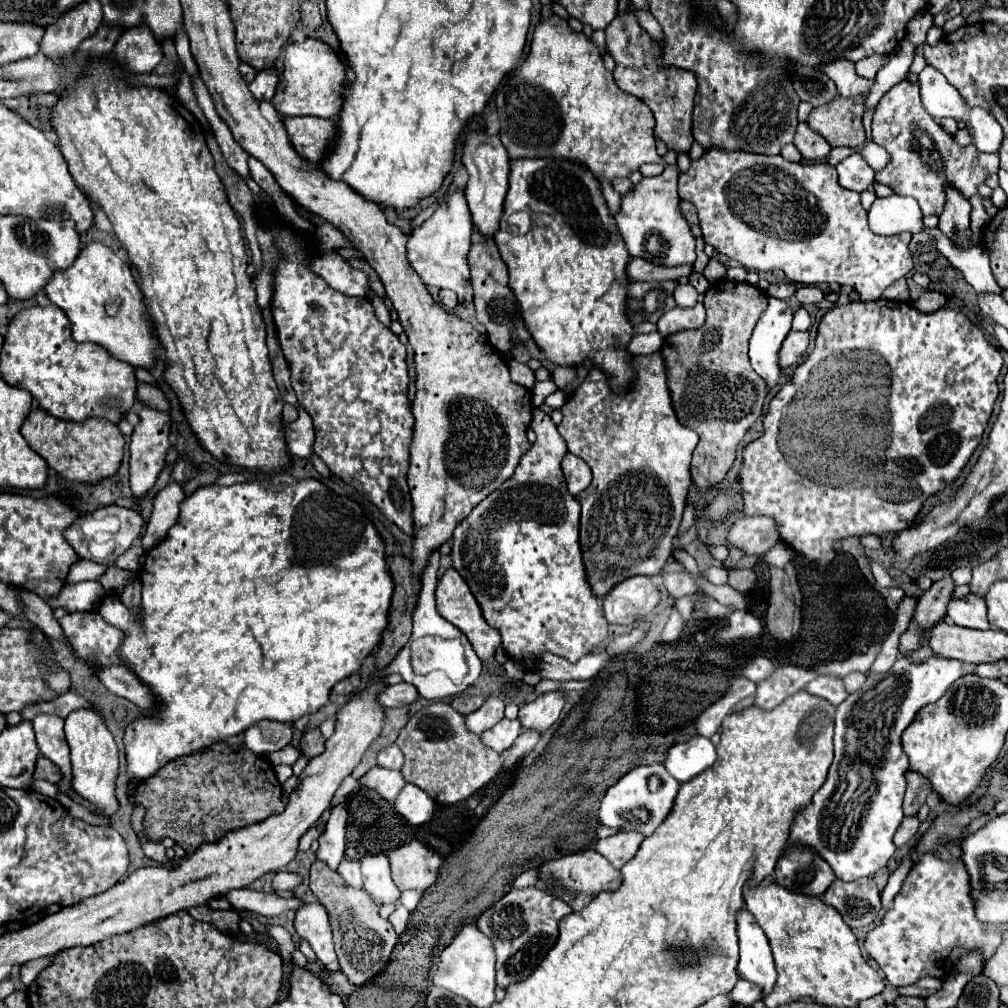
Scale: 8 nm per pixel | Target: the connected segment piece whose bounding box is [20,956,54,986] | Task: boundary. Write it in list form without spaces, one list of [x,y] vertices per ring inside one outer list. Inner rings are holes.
[[[48,956],[48,958],[40,958],[40,960],[32,960],[32,962],[26,962],[22,968],[20,968],[20,980],[24,986],[28,986],[38,974],[40,970],[44,970],[50,962],[52,962],[54,956]]]

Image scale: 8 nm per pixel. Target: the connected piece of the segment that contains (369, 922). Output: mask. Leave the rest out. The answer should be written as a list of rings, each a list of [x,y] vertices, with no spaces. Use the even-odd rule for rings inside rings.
[[[314,862],[310,870],[310,890],[316,894],[320,904],[326,906],[330,926],[334,932],[334,946],[340,962],[340,970],[348,976],[354,986],[366,984],[370,978],[380,974],[390,958],[392,948],[398,942],[398,934],[392,924],[378,914],[378,904],[362,888],[348,886],[344,878],[330,870],[324,862]]]

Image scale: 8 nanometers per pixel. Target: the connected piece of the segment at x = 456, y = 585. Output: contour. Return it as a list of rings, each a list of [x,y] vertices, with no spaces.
[[[450,568],[450,570],[440,578],[438,588],[436,588],[436,604],[438,604],[438,612],[440,612],[448,622],[452,622],[458,630],[462,630],[462,632],[470,638],[470,644],[472,644],[474,652],[476,652],[482,660],[486,660],[486,662],[490,662],[492,666],[496,666],[496,662],[494,662],[492,656],[494,656],[494,652],[496,652],[496,648],[498,648],[498,644],[500,644],[500,632],[498,632],[496,628],[492,628],[492,626],[488,626],[488,622],[486,622],[484,616],[482,616],[480,604],[476,602],[476,598],[474,598],[474,594],[470,592],[468,584],[462,580],[462,576],[460,576],[454,568]]]

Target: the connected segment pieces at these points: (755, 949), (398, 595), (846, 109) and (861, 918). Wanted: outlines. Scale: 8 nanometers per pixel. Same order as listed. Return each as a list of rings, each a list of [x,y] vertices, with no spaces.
[[[740,908],[736,914],[738,922],[738,940],[740,940],[740,962],[738,974],[744,980],[750,980],[764,988],[764,996],[772,992],[776,982],[776,968],[768,938],[756,918],[746,908]]]
[[[394,558],[390,564],[394,578],[394,596],[390,608],[390,624],[384,630],[384,640],[376,652],[376,668],[384,670],[408,642],[412,632],[412,612],[420,594],[420,578],[414,578],[408,558]]]
[[[838,96],[830,104],[818,106],[808,116],[808,126],[824,136],[824,140],[836,146],[858,148],[866,142],[862,116],[864,116],[864,96],[842,98]]]
[[[860,878],[856,882],[834,880],[822,900],[836,908],[852,930],[870,926],[880,910],[880,892],[872,878]]]

